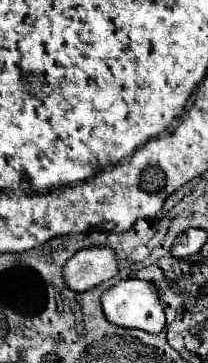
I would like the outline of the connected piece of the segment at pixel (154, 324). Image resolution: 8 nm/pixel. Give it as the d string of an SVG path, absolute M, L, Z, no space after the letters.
M125 278L119 284L111 286L101 296L105 318L117 326L125 328L139 328L151 334L159 334L165 328L165 312L159 298L159 288L153 282L145 282L139 278Z

